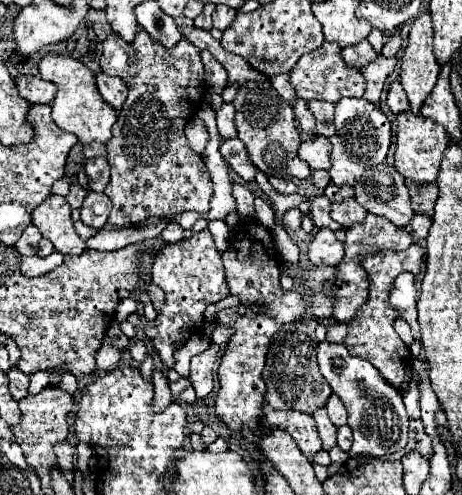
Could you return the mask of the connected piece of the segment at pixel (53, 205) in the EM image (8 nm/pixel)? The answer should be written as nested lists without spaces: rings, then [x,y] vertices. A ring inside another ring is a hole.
[[[48,195],[46,201],[32,211],[32,223],[62,255],[82,255],[86,251],[86,243],[74,231],[70,211],[72,209],[64,197]]]

